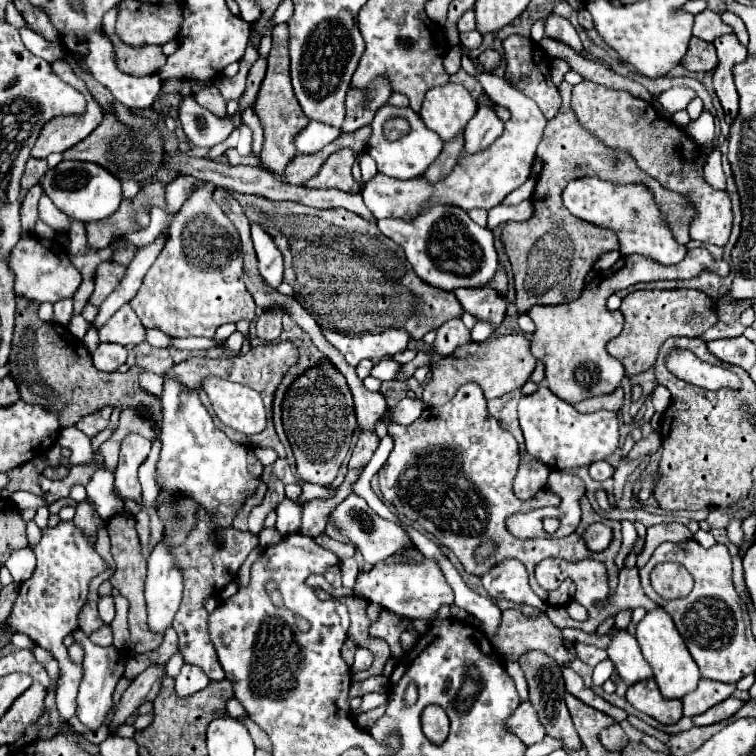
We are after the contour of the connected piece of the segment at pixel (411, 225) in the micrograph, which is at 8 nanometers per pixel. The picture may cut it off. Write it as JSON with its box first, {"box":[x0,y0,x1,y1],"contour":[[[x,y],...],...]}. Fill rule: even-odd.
{"box":[378,204,498,288],"contour":[[[430,204],[414,220],[378,220],[378,230],[400,244],[416,274],[436,288],[476,288],[486,284],[498,270],[492,232],[480,228],[466,210],[454,208],[454,204]]]}

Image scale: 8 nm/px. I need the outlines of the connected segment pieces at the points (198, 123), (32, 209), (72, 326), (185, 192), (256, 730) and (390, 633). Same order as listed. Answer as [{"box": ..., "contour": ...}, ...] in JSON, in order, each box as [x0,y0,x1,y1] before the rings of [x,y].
[{"box":[178,80,240,148],"contour":[[[198,80],[190,82],[190,94],[182,96],[182,100],[178,104],[178,120],[182,124],[186,138],[192,144],[210,148],[210,146],[216,146],[222,140],[226,140],[232,134],[232,130],[236,128],[236,124],[240,124],[240,118],[238,118],[238,114],[218,118],[210,110],[202,108],[196,102],[196,94],[202,88],[206,88],[206,84],[198,84]]]},{"box":[20,184,42,238],"contour":[[[36,184],[36,188],[30,188],[30,192],[26,194],[26,198],[22,200],[20,206],[20,220],[22,220],[22,238],[32,236],[34,224],[38,220],[38,200],[42,196],[42,186]]]},{"box":[68,316,88,338],"contour":[[[74,316],[68,324],[68,330],[76,336],[76,338],[82,338],[86,332],[88,332],[88,322],[82,318],[82,316]]]},{"box":[166,176,198,212],"contour":[[[190,176],[174,178],[166,186],[166,198],[168,198],[166,212],[176,212],[178,208],[182,208],[182,204],[186,202],[186,196],[190,196],[190,188],[194,188],[194,184],[198,184],[198,180],[190,178]]]},{"box":[238,716,272,752],"contour":[[[244,716],[244,718],[238,718],[246,728],[248,728],[248,732],[250,732],[250,736],[252,736],[252,740],[254,740],[254,744],[256,744],[256,748],[264,748],[264,750],[268,750],[268,752],[272,752],[272,748],[270,748],[270,738],[268,738],[268,734],[258,726],[258,724],[254,724],[248,716]]]},{"box":[370,608,410,660],"contour":[[[382,608],[378,614],[378,620],[372,622],[372,626],[370,626],[370,634],[384,638],[390,646],[392,658],[398,660],[404,654],[402,644],[400,644],[400,634],[406,630],[408,624],[410,624],[410,620],[406,620],[404,616],[398,616],[396,612]]]}]

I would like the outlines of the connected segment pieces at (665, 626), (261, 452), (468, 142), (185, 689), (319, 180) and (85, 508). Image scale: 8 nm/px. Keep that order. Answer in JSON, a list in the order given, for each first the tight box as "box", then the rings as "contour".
[{"box":[636,608,702,700],"contour":[[[662,608],[652,610],[642,618],[642,622],[636,628],[636,640],[642,648],[646,662],[652,666],[654,680],[656,680],[662,696],[666,696],[666,700],[682,698],[698,686],[698,680],[702,678],[698,672],[698,666],[694,664],[694,658],[690,656],[690,652],[688,652],[682,636],[678,634],[672,618]]]},{"box":[253,448,278,467],"contour":[[[254,448],[253,452],[264,467],[272,465],[278,459],[278,455],[272,449]]]},{"box":[464,106,502,154],"contour":[[[478,106],[478,114],[464,130],[464,154],[486,150],[502,134],[502,120],[490,106]]]},{"box":[176,664,210,698],"contour":[[[184,664],[182,670],[180,670],[180,674],[176,676],[176,694],[178,694],[180,698],[192,696],[192,694],[196,694],[198,690],[206,688],[208,680],[210,680],[210,678],[208,678],[200,668],[194,668],[194,666],[190,666],[190,664]]]},{"box":[306,160,360,192],"contour":[[[326,160],[320,174],[306,182],[310,188],[338,188],[344,192],[358,192],[360,186],[352,178],[354,160]]]},{"box":[74,500,96,534],"contour":[[[88,500],[76,504],[76,518],[74,520],[76,520],[80,530],[84,530],[88,534],[94,532],[94,528],[96,528],[96,524],[94,524],[94,508],[92,508],[92,504]]]}]

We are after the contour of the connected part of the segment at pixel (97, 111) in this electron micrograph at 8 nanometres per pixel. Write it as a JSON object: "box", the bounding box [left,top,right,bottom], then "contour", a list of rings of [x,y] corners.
{"box":[32,96,102,158],"contour":[[[88,96],[88,112],[84,116],[60,116],[50,120],[36,140],[32,148],[34,158],[46,158],[52,152],[64,152],[84,140],[100,122],[102,122],[102,108],[98,102]]]}

